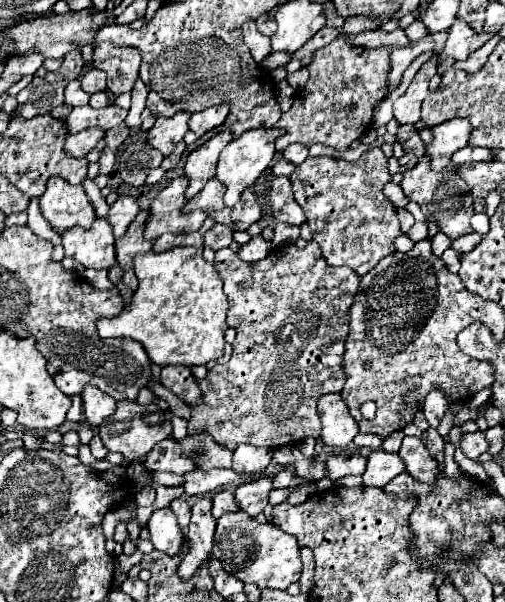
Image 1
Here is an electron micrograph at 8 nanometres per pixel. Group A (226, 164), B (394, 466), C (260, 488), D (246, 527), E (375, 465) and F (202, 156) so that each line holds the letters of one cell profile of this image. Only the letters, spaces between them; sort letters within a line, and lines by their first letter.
A
B E
C
D
F

